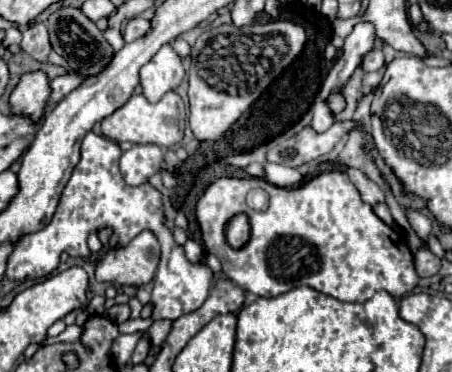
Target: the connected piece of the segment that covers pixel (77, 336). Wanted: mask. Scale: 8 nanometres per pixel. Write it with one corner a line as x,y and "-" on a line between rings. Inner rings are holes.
71,324
65,328
65,332
61,332
59,336
46,337
45,340
41,342
42,346
46,346
58,342
79,342
83,336
83,326
77,326
77,324

